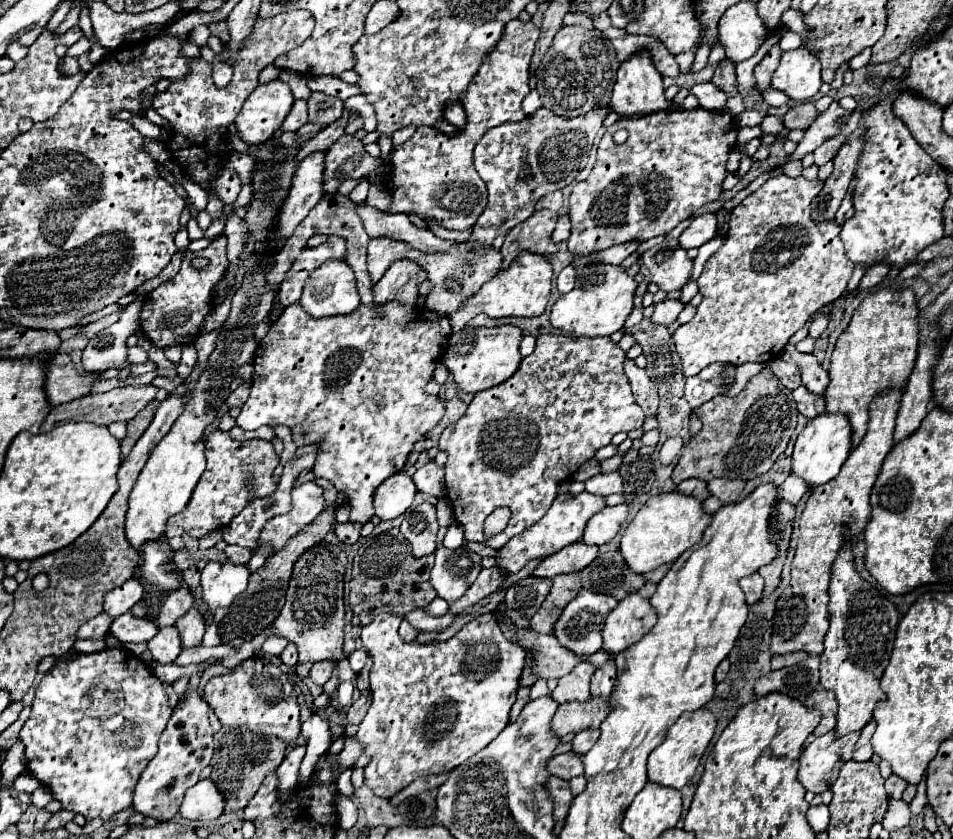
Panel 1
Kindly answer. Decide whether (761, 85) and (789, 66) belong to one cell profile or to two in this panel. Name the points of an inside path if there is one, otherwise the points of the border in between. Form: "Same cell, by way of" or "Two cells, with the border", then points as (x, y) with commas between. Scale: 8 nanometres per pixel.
Two cells, with the border (771, 87), (772, 76), (774, 75), (776, 68), (778, 67), (779, 59), (781, 58), (783, 51)

